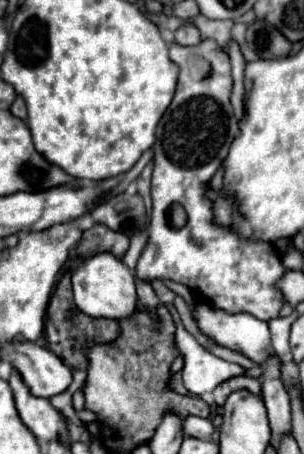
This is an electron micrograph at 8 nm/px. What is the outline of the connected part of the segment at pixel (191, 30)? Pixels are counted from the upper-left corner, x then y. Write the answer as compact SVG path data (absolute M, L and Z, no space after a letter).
M186 24L186 26L178 28L174 32L174 38L176 38L176 44L180 44L180 46L196 46L196 44L200 44L200 32L196 30L194 24Z

